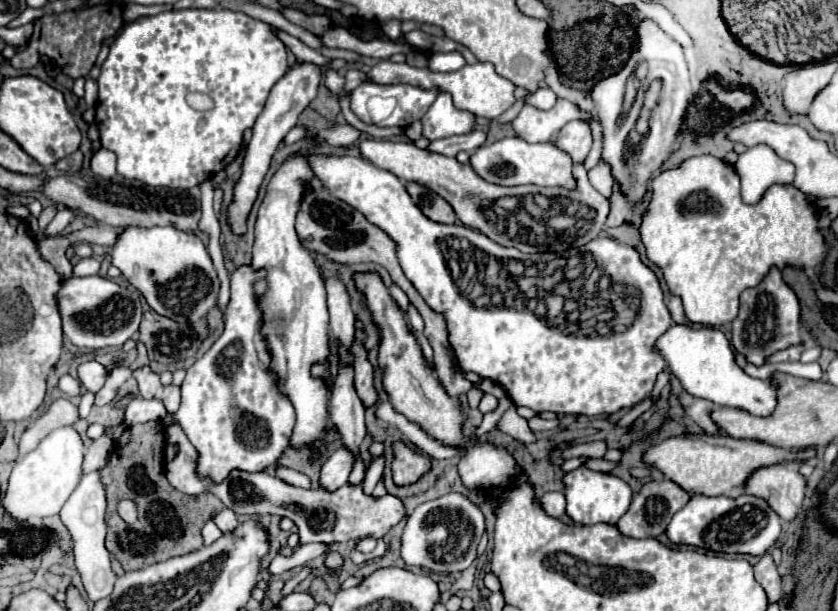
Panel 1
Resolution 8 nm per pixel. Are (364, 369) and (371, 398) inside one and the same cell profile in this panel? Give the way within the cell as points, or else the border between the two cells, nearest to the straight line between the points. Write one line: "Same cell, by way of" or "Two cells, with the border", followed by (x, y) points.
Same cell, by way of (367, 386)

